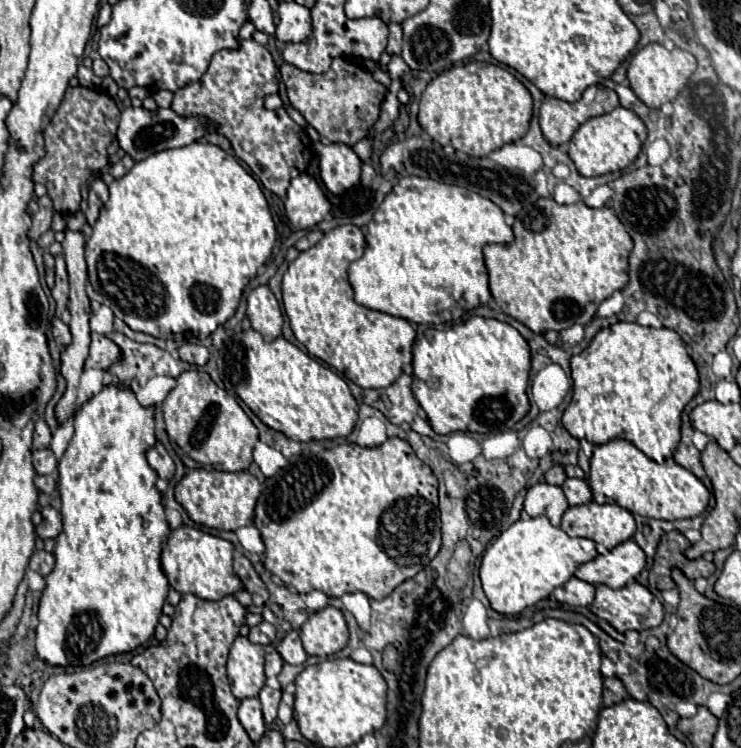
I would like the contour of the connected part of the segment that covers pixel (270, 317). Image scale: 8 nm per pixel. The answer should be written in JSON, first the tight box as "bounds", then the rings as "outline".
{"bounds":[248,286,282,342],"outline":[[[258,286],[248,296],[248,318],[252,328],[258,330],[268,342],[282,334],[282,310],[268,286]]]}

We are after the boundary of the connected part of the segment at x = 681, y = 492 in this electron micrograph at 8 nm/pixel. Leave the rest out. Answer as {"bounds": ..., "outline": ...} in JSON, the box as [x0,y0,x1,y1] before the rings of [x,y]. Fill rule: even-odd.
{"bounds":[590,440,710,520],"outline":[[[610,440],[594,448],[590,458],[590,488],[598,504],[618,504],[632,514],[660,520],[700,516],[710,500],[708,488],[692,472],[678,464],[660,466],[628,440]]]}

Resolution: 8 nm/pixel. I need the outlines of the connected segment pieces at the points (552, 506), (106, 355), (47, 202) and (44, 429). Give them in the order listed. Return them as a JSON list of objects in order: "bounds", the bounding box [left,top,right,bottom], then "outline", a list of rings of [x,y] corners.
[{"bounds":[524,482,568,526],"outline":[[[540,482],[540,484],[530,486],[526,492],[524,512],[528,516],[544,514],[552,526],[560,526],[560,518],[566,508],[568,508],[568,502],[560,486],[550,486],[546,482]]]},{"bounds":[86,332,122,370],"outline":[[[92,332],[92,342],[90,342],[90,356],[86,360],[86,366],[90,364],[90,368],[98,368],[98,370],[106,370],[112,364],[122,360],[122,350],[106,336]]]},{"bounds":[30,196,54,240],"outline":[[[42,196],[38,200],[38,206],[40,206],[40,210],[32,216],[32,228],[30,228],[30,238],[32,240],[36,240],[42,232],[46,232],[50,228],[52,214],[54,214],[54,206],[52,206],[52,200],[48,196]]]},{"bounds":[32,418,50,450],"outline":[[[40,418],[38,422],[36,422],[36,430],[34,430],[34,442],[32,442],[32,448],[36,448],[36,450],[40,450],[40,448],[46,448],[48,444],[50,444],[50,428],[48,428],[48,424]]]}]

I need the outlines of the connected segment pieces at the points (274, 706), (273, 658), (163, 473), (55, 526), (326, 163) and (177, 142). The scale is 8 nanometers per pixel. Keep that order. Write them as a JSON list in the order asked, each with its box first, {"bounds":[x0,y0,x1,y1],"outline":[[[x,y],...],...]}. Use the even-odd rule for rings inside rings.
[{"bounds":[260,686,280,724],"outline":[[[264,686],[260,690],[260,702],[262,702],[262,714],[266,724],[272,724],[276,720],[276,712],[278,712],[278,704],[280,704],[280,690],[272,690],[268,686]]]},{"bounds":[264,652,282,678],"outline":[[[270,652],[268,656],[266,656],[266,668],[264,668],[264,672],[266,672],[266,678],[270,678],[270,676],[278,676],[280,674],[280,670],[282,670],[282,658],[278,656],[278,652]]]},{"bounds":[146,442,174,480],"outline":[[[156,442],[156,444],[148,450],[146,458],[148,458],[150,466],[158,472],[160,478],[164,478],[164,480],[170,480],[170,478],[172,478],[172,474],[174,474],[174,462],[172,462],[172,458],[168,456],[166,448],[164,448],[160,442]]]},{"bounds":[36,506,60,538],"outline":[[[46,506],[42,508],[42,524],[36,526],[36,534],[40,538],[56,538],[58,532],[60,532],[60,512],[54,510],[52,506]]]},{"bounds":[316,142,362,196],"outline":[[[318,142],[318,144],[316,144],[316,150],[318,150],[318,154],[320,154],[320,178],[322,178],[322,182],[324,182],[324,186],[328,188],[330,194],[342,196],[346,190],[350,190],[352,186],[358,184],[362,160],[354,154],[352,148],[344,148],[344,144],[324,146],[324,144]]]},{"bounds":[118,106,218,162],"outline":[[[128,106],[122,110],[120,114],[120,122],[118,122],[118,144],[120,148],[130,154],[136,162],[148,158],[154,152],[162,152],[162,150],[170,150],[170,148],[180,148],[180,146],[188,146],[192,142],[198,142],[200,138],[204,138],[206,134],[216,132],[218,126],[214,120],[204,118],[204,116],[180,116],[176,114],[172,108],[158,108],[158,110],[146,110],[146,108],[134,108]]]}]

